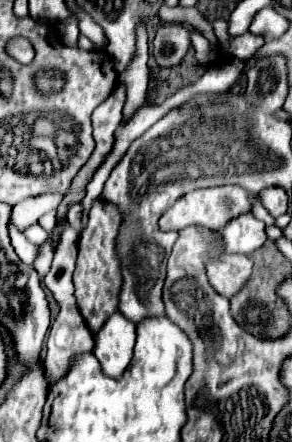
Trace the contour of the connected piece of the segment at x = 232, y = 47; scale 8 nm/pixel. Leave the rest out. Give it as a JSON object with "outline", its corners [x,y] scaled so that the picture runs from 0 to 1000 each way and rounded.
{"outline":[[[743,43],[729,52],[729,70],[736,70],[736,84],[757,102],[757,120],[791,124],[791,129],[818,129],[832,138],[866,129],[866,120],[880,120],[880,111],[894,111],[894,102],[908,97],[901,84],[880,84],[853,70],[818,79],[818,84],[791,84],[777,75],[777,48],[771,43]]]}

